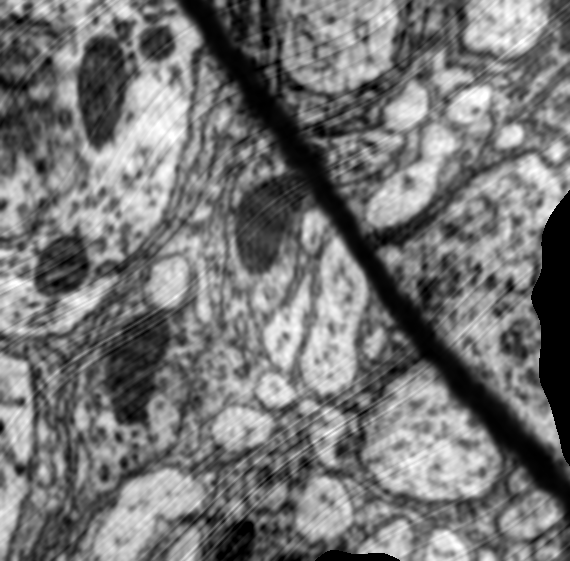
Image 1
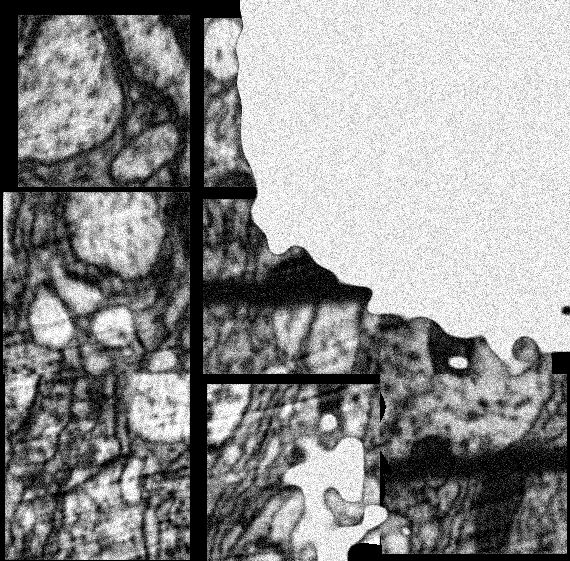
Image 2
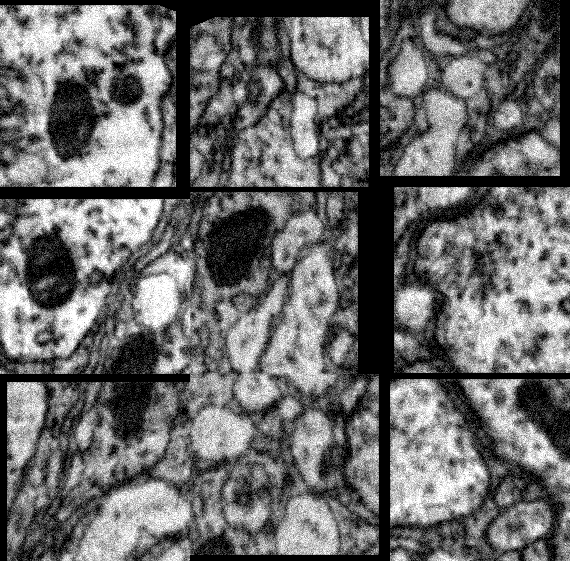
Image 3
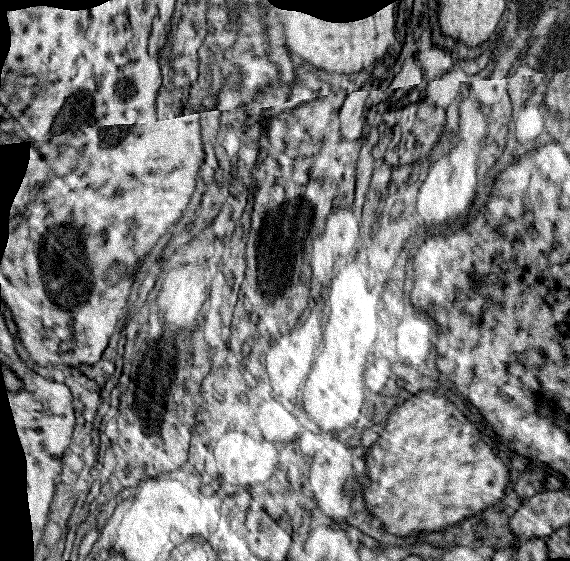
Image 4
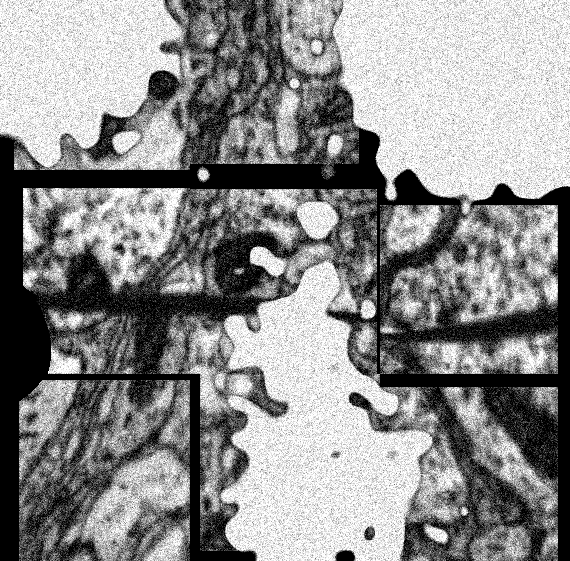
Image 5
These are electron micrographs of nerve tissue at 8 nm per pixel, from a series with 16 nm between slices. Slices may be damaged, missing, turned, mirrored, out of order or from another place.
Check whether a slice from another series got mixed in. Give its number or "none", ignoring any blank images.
none

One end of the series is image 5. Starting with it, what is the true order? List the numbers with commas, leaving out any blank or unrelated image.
5, 3, 1, 4, 2

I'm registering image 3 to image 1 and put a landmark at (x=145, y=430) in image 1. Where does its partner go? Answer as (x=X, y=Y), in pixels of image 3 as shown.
(x=137, y=443)

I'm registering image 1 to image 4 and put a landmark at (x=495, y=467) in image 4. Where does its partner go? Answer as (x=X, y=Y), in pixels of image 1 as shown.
(x=491, y=453)

